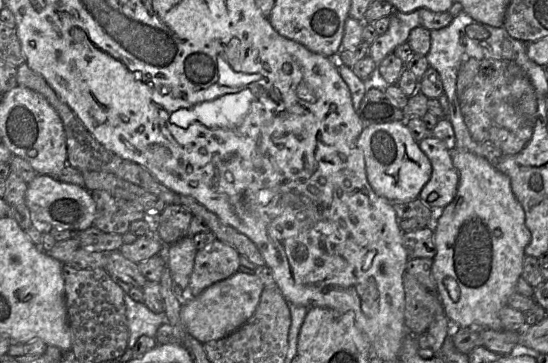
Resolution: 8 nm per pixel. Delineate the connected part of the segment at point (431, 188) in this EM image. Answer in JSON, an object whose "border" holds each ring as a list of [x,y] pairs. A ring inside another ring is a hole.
{"border":[[[433,136],[421,140],[418,144],[432,165],[431,177],[418,198],[433,211],[441,212],[455,198],[459,184],[452,151],[443,141]]]}

